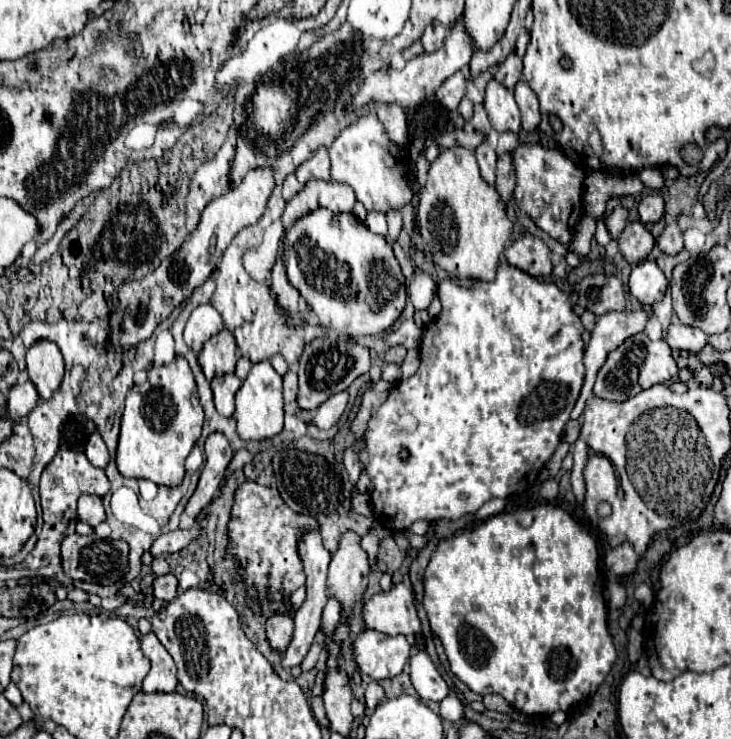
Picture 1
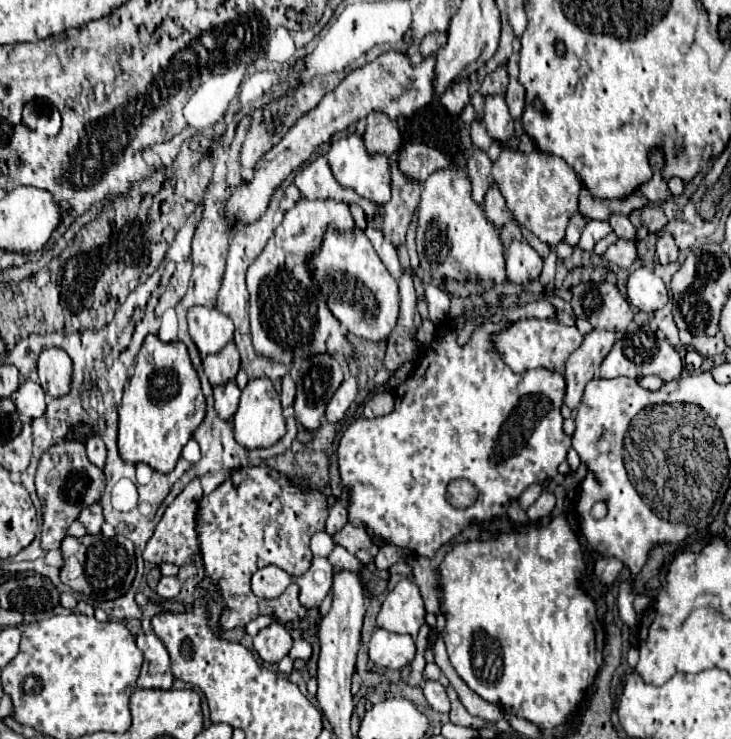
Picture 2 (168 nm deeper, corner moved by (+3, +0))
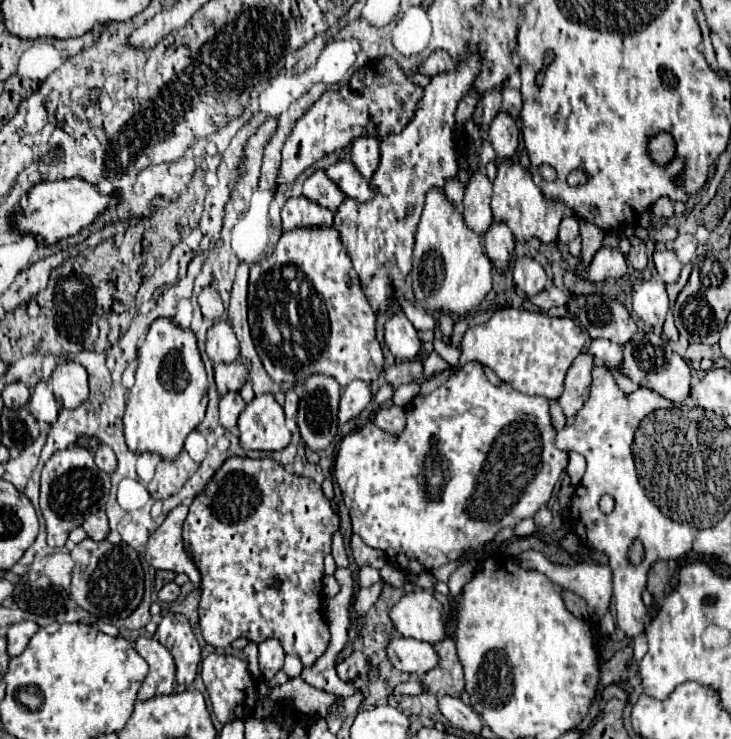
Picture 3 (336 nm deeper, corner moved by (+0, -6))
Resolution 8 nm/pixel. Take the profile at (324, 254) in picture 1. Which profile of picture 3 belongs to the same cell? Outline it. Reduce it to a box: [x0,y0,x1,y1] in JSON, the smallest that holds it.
[385,308,423,362]

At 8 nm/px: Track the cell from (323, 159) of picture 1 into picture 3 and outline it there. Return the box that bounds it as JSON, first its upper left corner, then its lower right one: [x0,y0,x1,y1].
[303,170,345,212]

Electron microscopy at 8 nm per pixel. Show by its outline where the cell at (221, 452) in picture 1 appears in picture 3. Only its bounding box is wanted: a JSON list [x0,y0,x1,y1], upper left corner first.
[145,504,201,588]

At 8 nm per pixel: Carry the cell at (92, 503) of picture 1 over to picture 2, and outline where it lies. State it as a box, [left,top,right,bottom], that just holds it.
[78,504,104,534]

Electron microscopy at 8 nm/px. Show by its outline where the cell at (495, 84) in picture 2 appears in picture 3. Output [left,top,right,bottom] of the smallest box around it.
[473,90,501,130]

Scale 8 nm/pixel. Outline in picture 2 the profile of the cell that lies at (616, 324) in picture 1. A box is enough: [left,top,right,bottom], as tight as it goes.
[564,330,618,410]

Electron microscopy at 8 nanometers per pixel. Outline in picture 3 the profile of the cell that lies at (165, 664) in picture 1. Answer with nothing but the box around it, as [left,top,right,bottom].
[135,636,175,700]

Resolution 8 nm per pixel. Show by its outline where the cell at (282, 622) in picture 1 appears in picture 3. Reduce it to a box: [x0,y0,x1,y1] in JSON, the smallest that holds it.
[259,638,285,680]

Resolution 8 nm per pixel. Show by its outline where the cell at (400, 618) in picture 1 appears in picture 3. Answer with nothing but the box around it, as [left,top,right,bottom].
[391,590,445,644]

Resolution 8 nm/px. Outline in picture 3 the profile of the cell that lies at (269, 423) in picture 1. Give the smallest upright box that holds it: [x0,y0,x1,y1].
[239,394,291,450]

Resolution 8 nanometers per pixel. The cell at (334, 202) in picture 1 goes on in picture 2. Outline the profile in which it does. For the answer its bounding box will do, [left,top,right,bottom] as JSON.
[246,198,354,364]

